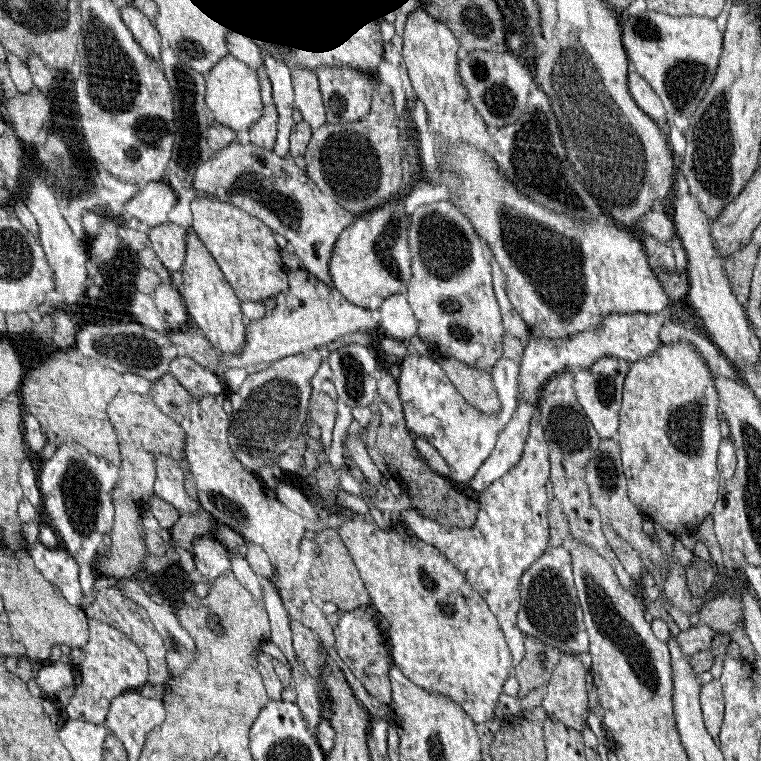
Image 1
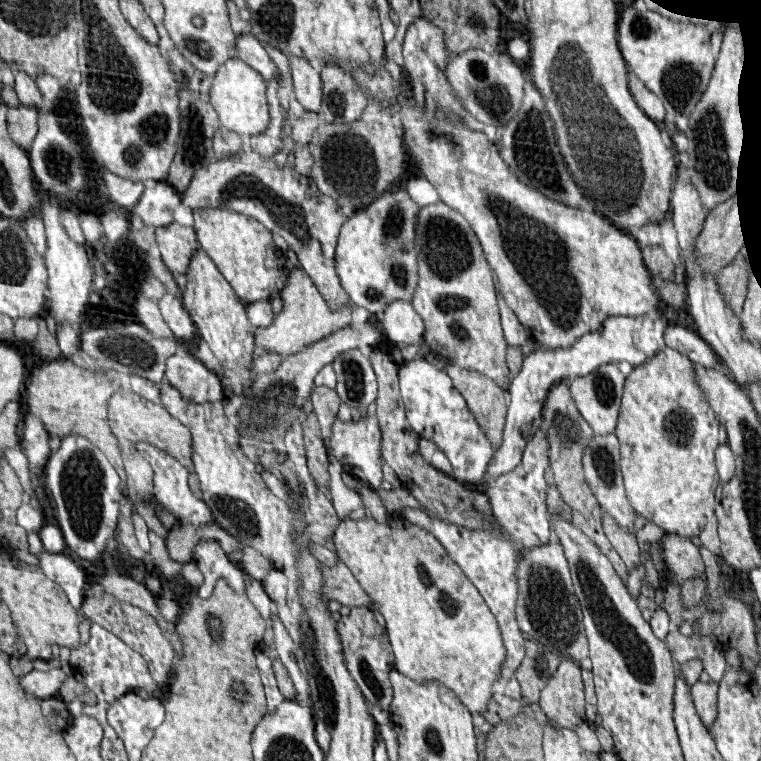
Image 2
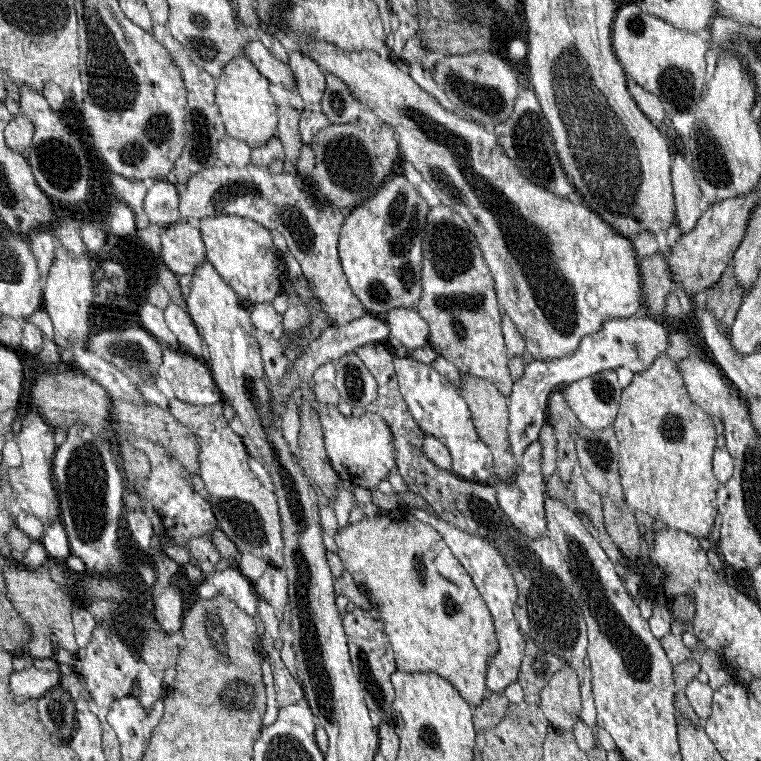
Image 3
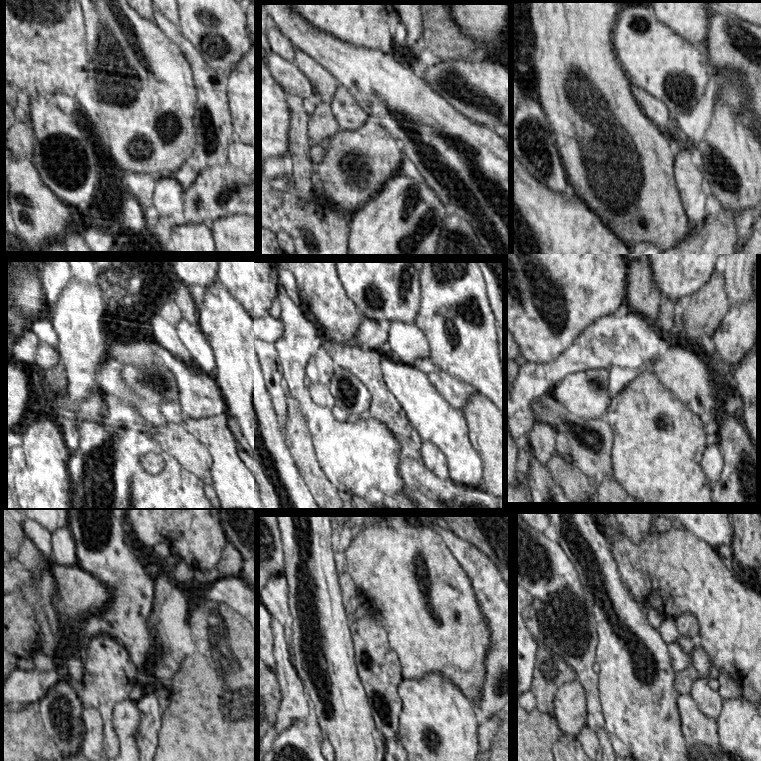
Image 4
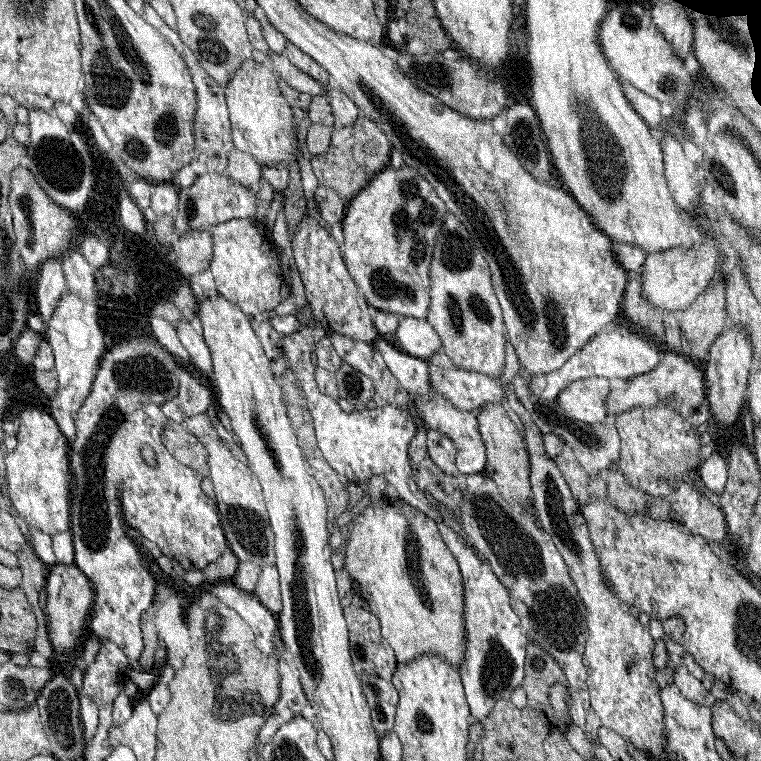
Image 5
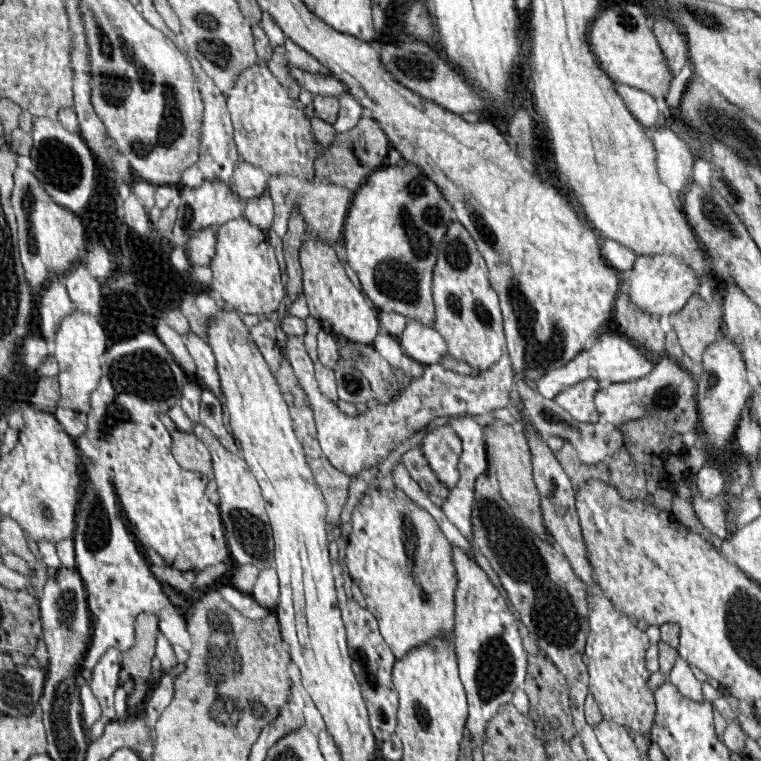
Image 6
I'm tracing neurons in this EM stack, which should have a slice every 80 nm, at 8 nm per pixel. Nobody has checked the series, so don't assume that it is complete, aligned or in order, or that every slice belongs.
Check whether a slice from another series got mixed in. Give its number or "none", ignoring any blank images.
none

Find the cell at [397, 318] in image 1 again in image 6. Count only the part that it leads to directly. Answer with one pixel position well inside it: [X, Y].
[424, 343]

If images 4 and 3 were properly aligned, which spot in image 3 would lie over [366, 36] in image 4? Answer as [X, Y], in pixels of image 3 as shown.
[359, 31]

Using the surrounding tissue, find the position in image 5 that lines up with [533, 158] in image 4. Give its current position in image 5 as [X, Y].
[527, 155]

